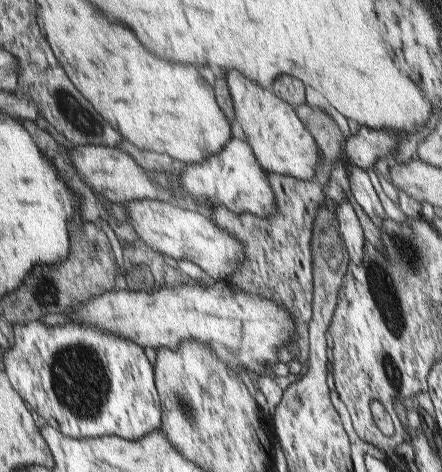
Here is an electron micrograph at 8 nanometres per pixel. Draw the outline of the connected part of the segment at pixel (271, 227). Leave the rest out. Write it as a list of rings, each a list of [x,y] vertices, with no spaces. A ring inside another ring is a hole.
[[[274,174],[274,190],[285,192],[287,204],[282,210],[268,217],[257,217],[253,214],[234,214],[229,208],[217,206],[210,212],[211,219],[218,228],[226,229],[232,236],[238,237],[245,245],[245,259],[228,282],[242,292],[262,296],[274,304],[284,306],[296,321],[297,340],[288,348],[294,359],[302,365],[309,364],[310,320],[313,319],[313,300],[315,299],[315,274],[311,252],[313,227],[317,211],[326,208],[329,198],[323,186],[314,178],[309,181],[291,176]]]

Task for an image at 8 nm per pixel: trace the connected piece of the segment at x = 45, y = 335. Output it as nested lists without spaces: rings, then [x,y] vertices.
[[[30,321],[11,327],[14,346],[3,350],[2,360],[14,388],[33,407],[41,422],[65,433],[67,437],[102,438],[116,435],[135,441],[160,429],[162,405],[154,386],[156,366],[150,364],[146,354],[132,340],[102,332],[96,326],[74,324],[73,321],[58,326],[44,326]]]

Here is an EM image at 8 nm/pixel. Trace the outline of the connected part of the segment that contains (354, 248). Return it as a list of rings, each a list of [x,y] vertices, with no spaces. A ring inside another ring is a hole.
[[[347,200],[340,204],[336,203],[335,211],[349,258],[356,266],[360,266],[364,258],[365,242],[367,240],[358,215]]]

